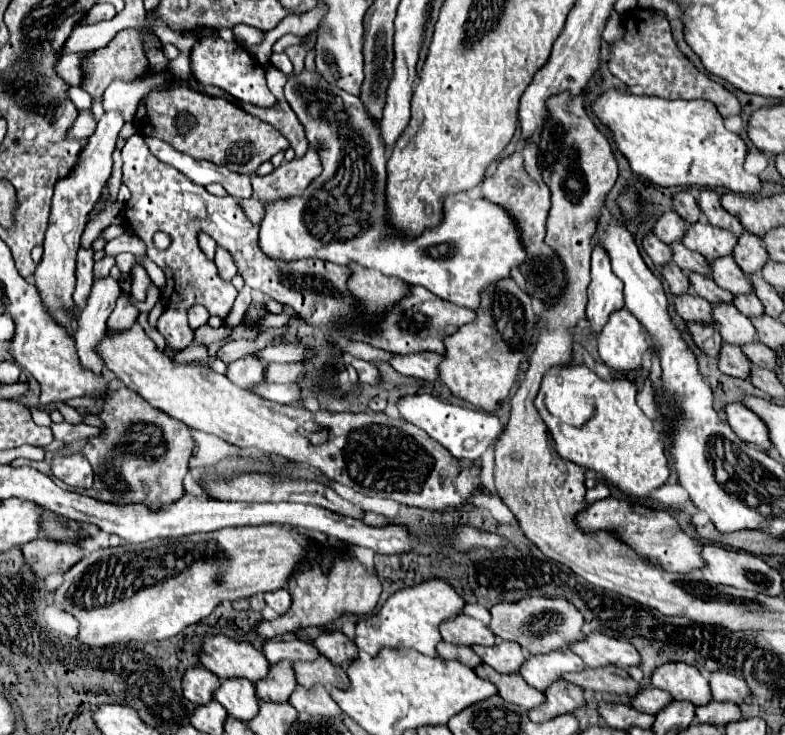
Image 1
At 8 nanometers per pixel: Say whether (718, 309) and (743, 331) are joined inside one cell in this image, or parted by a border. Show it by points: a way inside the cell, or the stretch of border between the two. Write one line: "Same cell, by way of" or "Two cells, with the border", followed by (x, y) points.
Same cell, by way of (728, 325)

